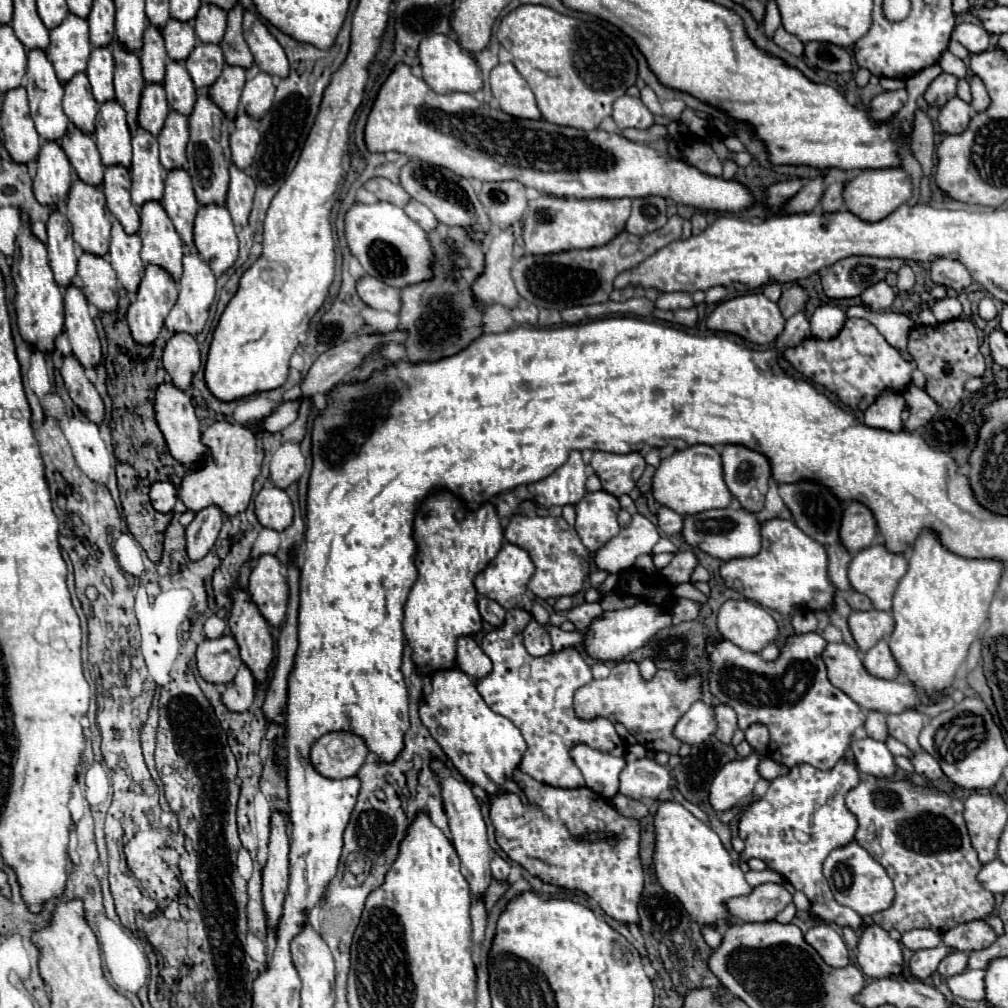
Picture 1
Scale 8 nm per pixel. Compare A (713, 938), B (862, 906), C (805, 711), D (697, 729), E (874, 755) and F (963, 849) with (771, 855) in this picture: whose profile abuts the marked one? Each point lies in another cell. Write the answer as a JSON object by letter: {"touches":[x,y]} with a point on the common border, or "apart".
{"A":"apart","B":{"touches":[829,885]},"C":{"touches":[814,766]},"D":"apart","E":{"touches":[857,768]},"F":{"touches":[849,809]}}

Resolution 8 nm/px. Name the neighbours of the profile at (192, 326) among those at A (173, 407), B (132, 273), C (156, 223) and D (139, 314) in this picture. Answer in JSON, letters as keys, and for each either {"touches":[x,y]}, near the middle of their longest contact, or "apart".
{"A":"apart","B":"apart","C":{"touches":[182,264]},"D":{"touches":[174,304]}}

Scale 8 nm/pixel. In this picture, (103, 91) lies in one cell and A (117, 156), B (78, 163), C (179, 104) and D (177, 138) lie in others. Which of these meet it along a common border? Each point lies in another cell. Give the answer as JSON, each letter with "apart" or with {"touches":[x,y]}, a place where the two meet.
{"A":{"touches":[106,99]},"B":"apart","C":"apart","D":"apart"}

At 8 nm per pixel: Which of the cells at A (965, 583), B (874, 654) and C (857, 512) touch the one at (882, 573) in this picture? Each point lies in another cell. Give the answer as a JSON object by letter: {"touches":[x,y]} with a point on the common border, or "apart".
{"A":{"touches":[897,585]},"B":"apart","C":{"touches":[859,550]}}

